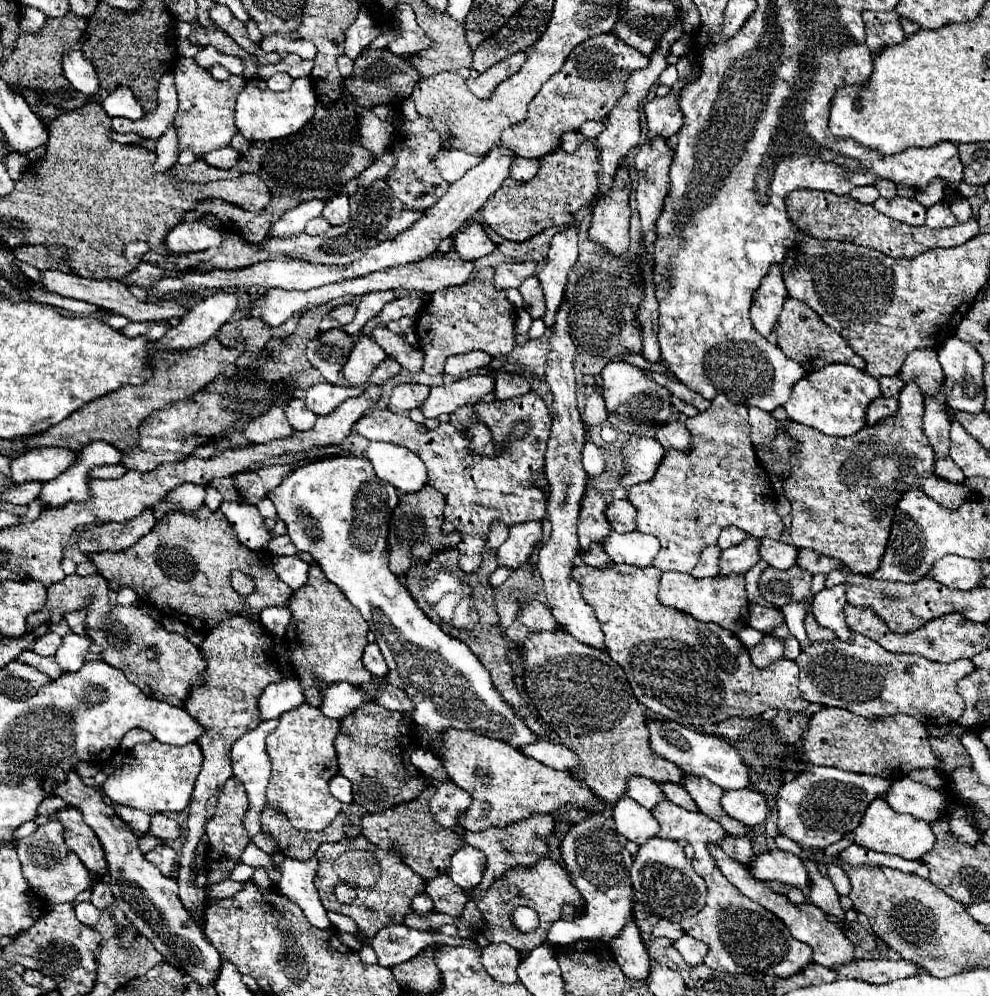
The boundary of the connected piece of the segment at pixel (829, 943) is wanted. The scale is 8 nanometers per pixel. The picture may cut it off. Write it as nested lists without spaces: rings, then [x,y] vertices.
[[[709,846],[709,850],[711,850],[711,854],[713,854],[713,858],[715,858],[715,864],[721,868],[721,872],[723,872],[725,878],[729,878],[747,898],[751,898],[753,902],[759,902],[761,906],[765,906],[767,910],[771,910],[777,918],[781,918],[781,920],[789,926],[791,934],[793,934],[799,942],[805,942],[805,944],[809,944],[809,946],[813,948],[813,962],[815,962],[815,964],[821,964],[821,966],[825,966],[825,968],[829,968],[829,970],[835,970],[835,966],[839,966],[839,964],[849,964],[849,962],[855,960],[855,948],[853,948],[853,944],[851,944],[849,938],[837,928],[837,924],[827,922],[825,912],[823,912],[821,908],[817,908],[815,904],[793,904],[793,902],[789,902],[789,898],[771,892],[771,888],[767,888],[763,882],[759,882],[757,878],[753,878],[753,876],[749,874],[749,868],[745,868],[745,866],[741,866],[739,862],[731,860],[719,846]]]

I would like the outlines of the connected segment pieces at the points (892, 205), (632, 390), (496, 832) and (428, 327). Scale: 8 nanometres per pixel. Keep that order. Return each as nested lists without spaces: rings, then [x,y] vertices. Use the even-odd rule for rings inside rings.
[[[897,196],[893,200],[879,198],[873,206],[881,214],[889,216],[891,220],[905,222],[905,224],[911,224],[911,226],[923,226],[925,224],[925,208],[915,200],[907,200],[907,198],[901,198],[901,196]]]
[[[609,362],[603,372],[603,388],[601,394],[605,398],[607,404],[607,412],[609,412],[609,422],[623,434],[631,434],[631,436],[643,436],[649,434],[645,432],[645,428],[651,426],[651,422],[655,422],[659,426],[669,422],[673,418],[673,404],[671,404],[671,390],[659,386],[651,372],[641,370],[629,362]]]
[[[531,814],[527,820],[513,822],[505,828],[487,828],[487,830],[479,830],[479,832],[469,832],[469,830],[463,832],[463,840],[467,840],[467,844],[471,844],[473,848],[481,850],[487,856],[487,870],[485,870],[479,886],[473,888],[473,894],[485,896],[487,890],[493,886],[493,882],[509,870],[533,868],[539,860],[543,860],[549,854],[547,838],[551,836],[553,830],[555,830],[555,818],[551,814]]]
[[[494,271],[479,272],[471,282],[437,290],[417,316],[417,338],[425,354],[423,370],[431,376],[443,372],[445,360],[453,354],[483,350],[491,356],[507,356],[515,348],[515,318],[517,312],[505,292],[497,292],[493,283]],[[433,304],[433,314],[429,306]]]

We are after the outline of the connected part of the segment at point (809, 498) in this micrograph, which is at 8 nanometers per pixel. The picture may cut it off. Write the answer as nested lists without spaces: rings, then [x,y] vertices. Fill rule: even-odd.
[[[907,384],[899,394],[899,410],[889,418],[873,426],[865,426],[859,434],[847,438],[831,438],[811,426],[803,426],[797,422],[787,424],[787,432],[801,442],[801,450],[795,458],[795,468],[785,482],[783,494],[793,506],[793,522],[791,522],[791,538],[797,548],[811,548],[825,556],[833,556],[847,564],[853,572],[871,574],[881,566],[885,546],[889,540],[889,528],[893,520],[893,510],[899,500],[899,494],[909,486],[921,486],[931,498],[937,498],[941,506],[957,508],[969,498],[973,492],[961,484],[949,484],[945,480],[937,480],[931,450],[925,434],[923,434],[923,396],[915,384]]]

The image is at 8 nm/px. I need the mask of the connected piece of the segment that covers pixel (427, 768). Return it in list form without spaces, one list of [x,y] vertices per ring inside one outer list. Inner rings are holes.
[[[425,748],[415,750],[415,754],[411,756],[411,760],[413,760],[413,764],[415,764],[421,772],[427,772],[429,776],[433,776],[433,778],[437,778],[437,780],[443,780],[443,782],[449,782],[449,780],[451,780],[449,774],[447,774],[447,770],[443,768],[441,760],[435,758],[429,750],[425,750]]]

